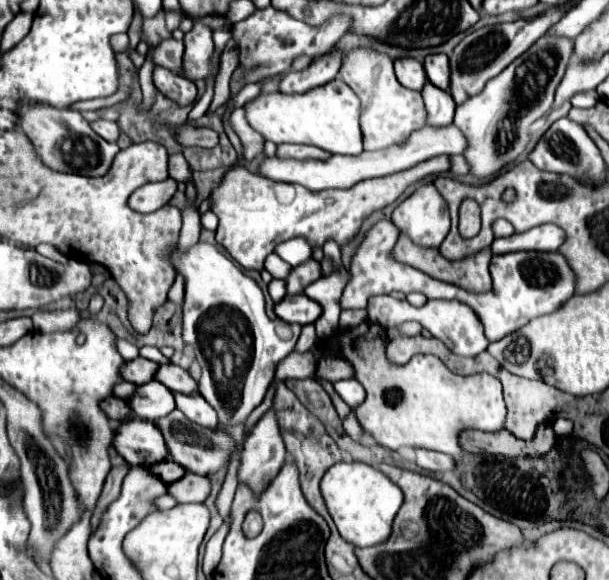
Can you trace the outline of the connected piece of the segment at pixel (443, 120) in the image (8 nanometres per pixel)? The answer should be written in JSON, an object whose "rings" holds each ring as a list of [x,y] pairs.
{"rings":[[[430,82],[424,86],[422,90],[422,98],[424,98],[424,104],[426,104],[426,124],[428,126],[448,126],[452,124],[452,116],[454,116],[454,100],[448,92],[444,90],[438,90],[436,86],[432,86]]]}

